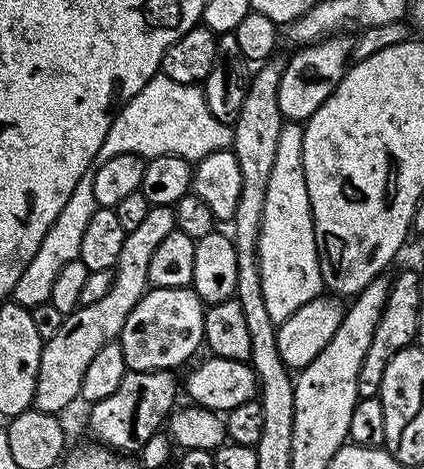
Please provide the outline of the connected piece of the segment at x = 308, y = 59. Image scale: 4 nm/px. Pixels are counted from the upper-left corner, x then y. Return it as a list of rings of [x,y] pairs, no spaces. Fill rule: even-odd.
[[[344,36],[323,38],[321,42],[312,42],[309,46],[299,47],[292,59],[284,62],[282,80],[278,84],[278,108],[280,115],[287,121],[305,123],[338,88],[344,79],[344,71],[350,65],[352,42]]]

